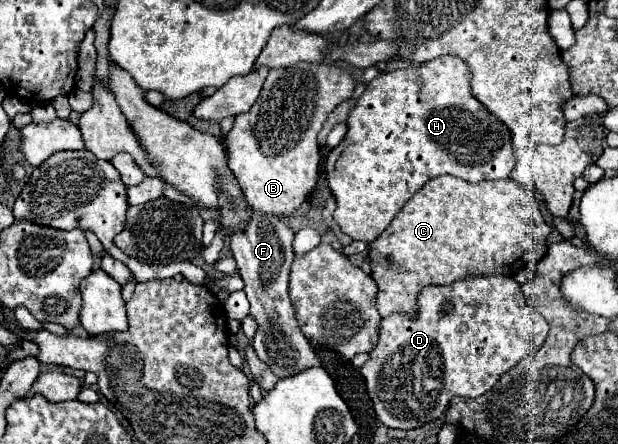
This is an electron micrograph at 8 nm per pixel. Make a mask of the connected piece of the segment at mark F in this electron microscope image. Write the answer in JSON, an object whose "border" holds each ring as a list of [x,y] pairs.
{"border":[[[223,192],[219,194],[219,224],[231,230],[229,246],[237,260],[239,274],[245,280],[245,294],[251,302],[251,316],[257,320],[259,328],[253,338],[253,350],[279,378],[295,376],[311,366],[321,366],[309,340],[299,330],[295,312],[287,294],[289,268],[293,262],[293,236],[295,232],[285,226],[275,214],[261,214],[243,200],[229,200]]]}

